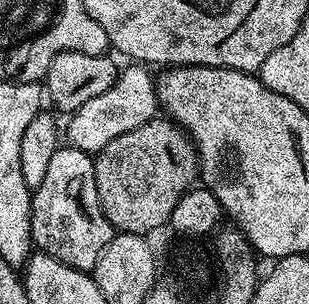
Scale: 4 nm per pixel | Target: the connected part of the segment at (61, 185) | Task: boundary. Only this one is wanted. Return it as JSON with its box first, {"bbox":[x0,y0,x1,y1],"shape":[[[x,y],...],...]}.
{"bbox":[31,145,112,272],"shape":[[[60,145],[31,197],[31,242],[42,254],[78,271],[94,272],[101,249],[109,245],[112,225],[102,212],[94,181],[92,156],[70,145]]]}

